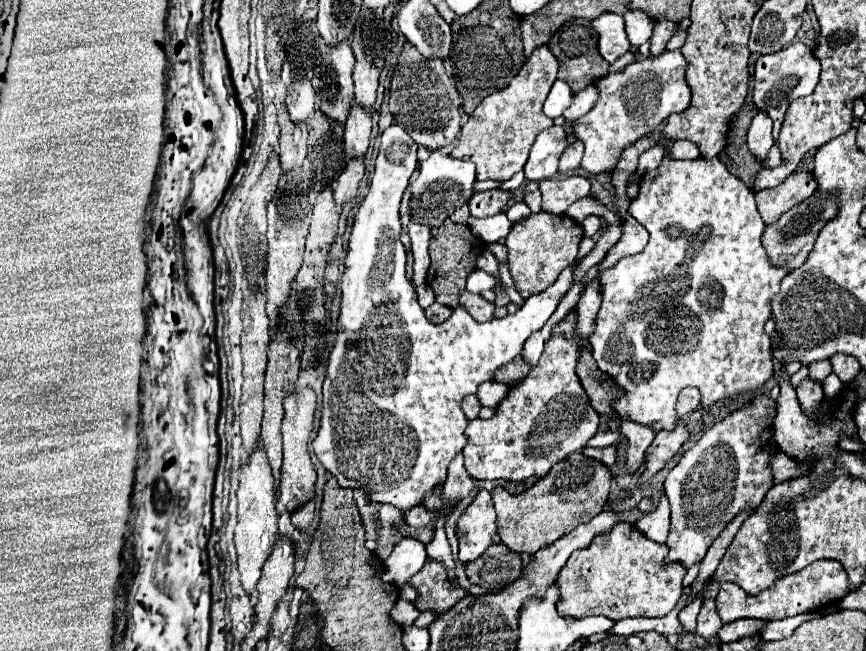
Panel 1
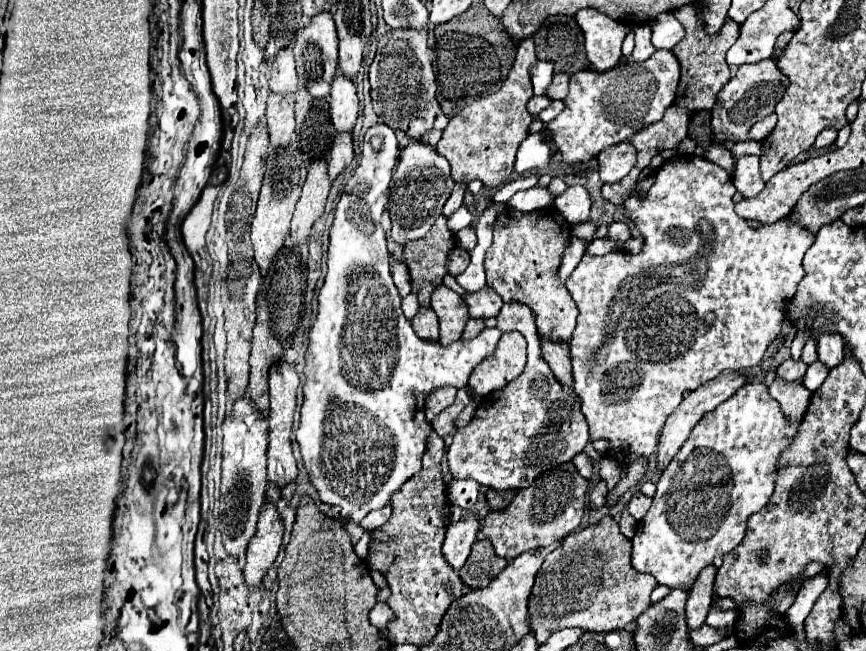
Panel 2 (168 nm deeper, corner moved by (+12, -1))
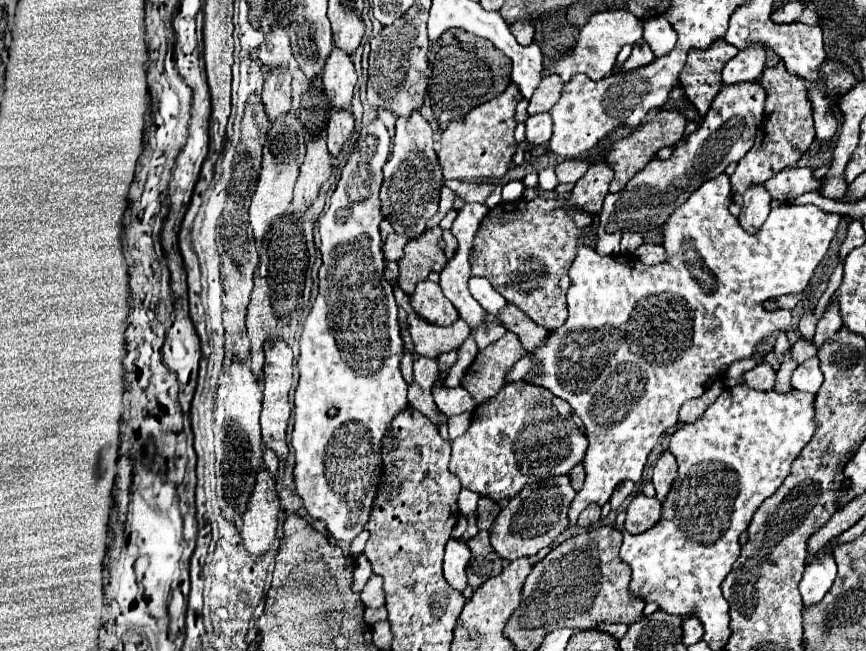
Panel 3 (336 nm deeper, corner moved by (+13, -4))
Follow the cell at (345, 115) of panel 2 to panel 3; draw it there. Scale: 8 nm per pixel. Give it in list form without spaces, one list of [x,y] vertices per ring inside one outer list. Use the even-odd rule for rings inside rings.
[[[332,48],[322,72],[322,82],[332,108],[348,110],[352,104],[352,90],[356,86],[356,70],[350,54],[340,48]]]

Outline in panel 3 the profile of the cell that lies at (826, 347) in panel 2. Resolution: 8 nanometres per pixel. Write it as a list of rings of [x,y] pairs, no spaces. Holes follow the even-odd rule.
[[[830,298],[822,318],[816,324],[816,334],[814,334],[814,342],[816,346],[822,346],[828,338],[832,338],[838,330],[842,328],[842,318],[838,312],[838,304],[834,304],[834,298]]]

